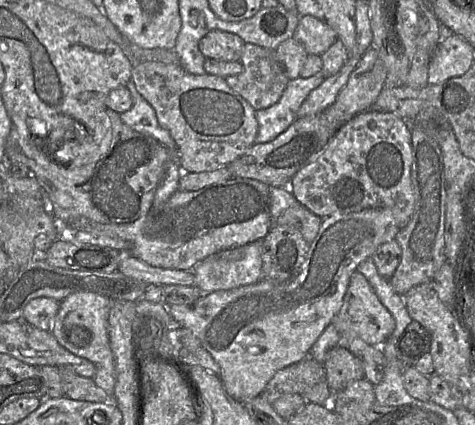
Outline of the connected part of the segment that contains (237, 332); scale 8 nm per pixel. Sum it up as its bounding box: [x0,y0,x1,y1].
[166,208,401,404]

